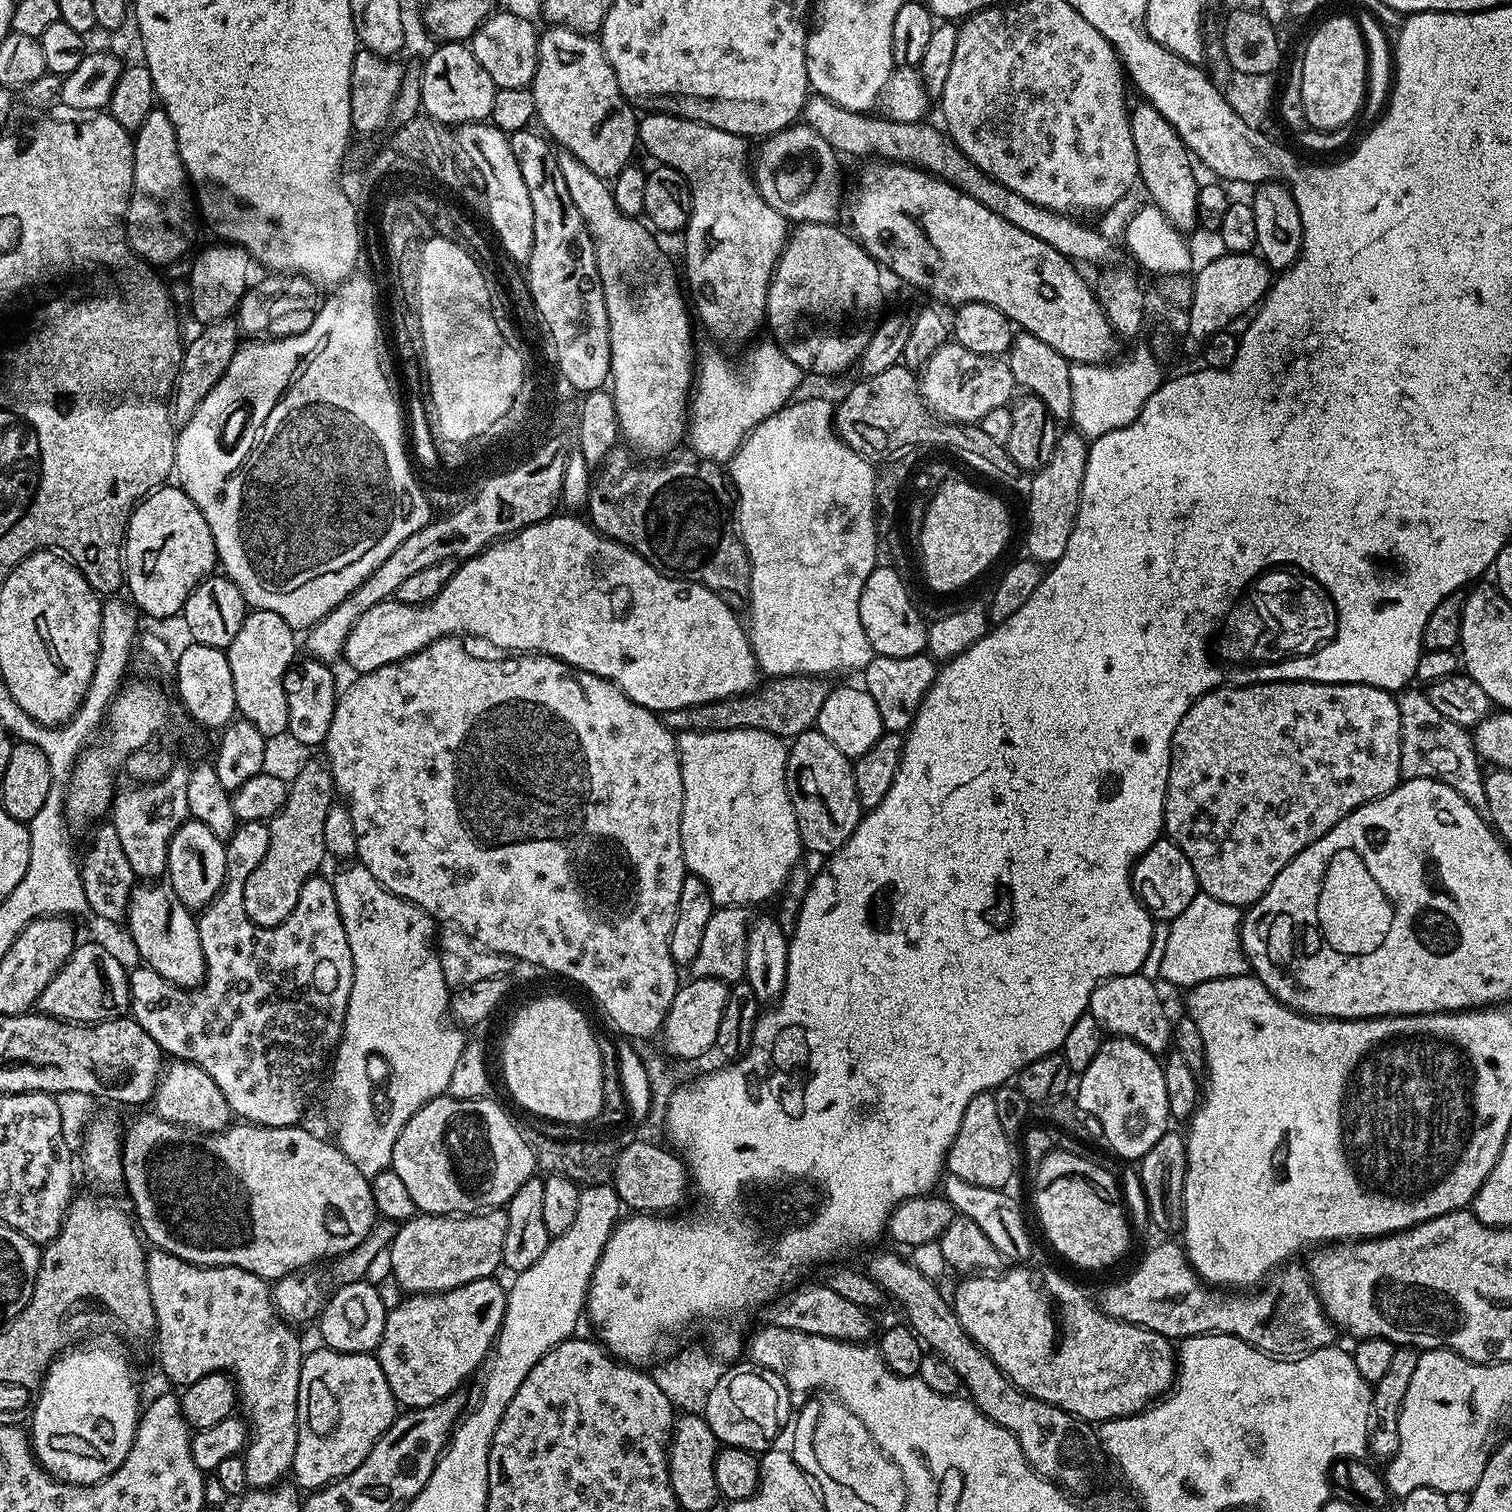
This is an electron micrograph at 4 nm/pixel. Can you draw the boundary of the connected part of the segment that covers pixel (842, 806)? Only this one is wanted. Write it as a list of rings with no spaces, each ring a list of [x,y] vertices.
[[[815,730],[802,732],[788,744],[786,786],[798,818],[801,845],[812,852],[837,852],[854,834],[862,815],[853,761],[826,734]]]

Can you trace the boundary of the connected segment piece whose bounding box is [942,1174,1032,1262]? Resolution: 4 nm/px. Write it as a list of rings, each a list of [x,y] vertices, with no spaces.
[[[951,1174],[945,1175],[942,1180],[942,1195],[950,1202],[952,1209],[959,1215],[970,1218],[970,1222],[982,1226],[982,1234],[994,1242],[994,1250],[998,1250],[1005,1261],[1024,1262],[1032,1252],[1032,1240],[1024,1225],[1024,1212],[1010,1193],[1011,1191],[1002,1188],[974,1186],[974,1182],[962,1182],[962,1178]]]

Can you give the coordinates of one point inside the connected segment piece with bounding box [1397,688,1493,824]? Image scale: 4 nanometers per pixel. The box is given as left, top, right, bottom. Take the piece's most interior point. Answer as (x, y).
(1434, 747)

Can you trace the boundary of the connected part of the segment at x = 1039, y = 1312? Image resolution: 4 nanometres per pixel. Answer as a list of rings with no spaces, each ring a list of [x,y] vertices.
[[[1012,1266],[1009,1272],[1001,1271],[999,1274],[972,1274],[956,1288],[956,1297],[951,1297],[950,1303],[956,1309],[958,1322],[962,1322],[962,1330],[970,1334],[981,1350],[996,1363],[998,1370],[1002,1370],[1008,1375],[1008,1381],[1016,1388],[1021,1388],[1027,1396],[1038,1398],[1047,1404],[1058,1406],[1071,1416],[1089,1422],[1103,1422],[1106,1420],[1117,1420],[1119,1416],[1132,1416],[1135,1412],[1142,1412],[1153,1402],[1161,1399],[1173,1387],[1178,1371],[1178,1356],[1174,1351],[1173,1341],[1167,1336],[1158,1334],[1149,1328],[1134,1326],[1130,1322],[1116,1320],[1113,1316],[1107,1316],[1102,1311],[1099,1303],[1092,1300],[1075,1284],[1072,1280],[1067,1280],[1060,1272],[1055,1272],[1052,1268],[1024,1268],[1028,1266]]]

